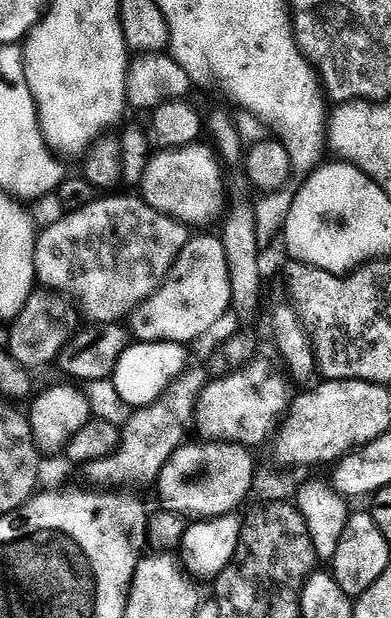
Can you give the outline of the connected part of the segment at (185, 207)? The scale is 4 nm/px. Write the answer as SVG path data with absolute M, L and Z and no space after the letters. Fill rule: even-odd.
M198 142L182 148L163 148L148 160L140 184L140 195L154 210L177 218L190 227L204 225L225 212L226 198L221 164L215 150ZM220 167L221 169L220 169Z

